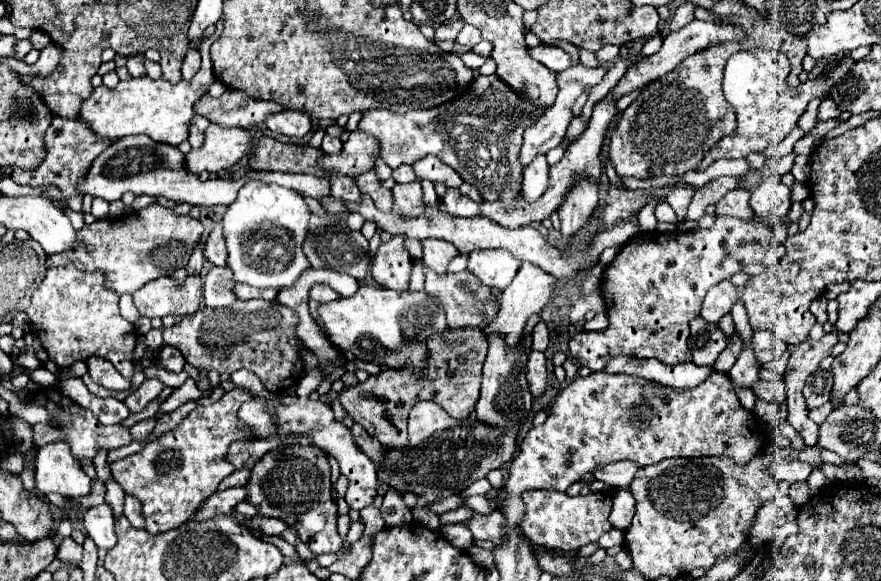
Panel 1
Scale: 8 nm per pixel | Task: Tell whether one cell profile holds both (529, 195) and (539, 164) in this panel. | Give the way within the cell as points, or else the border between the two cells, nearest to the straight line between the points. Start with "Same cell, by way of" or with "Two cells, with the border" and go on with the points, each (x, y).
Same cell, by way of (539, 177)

